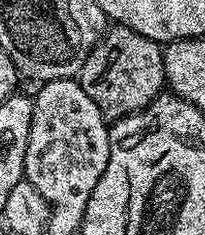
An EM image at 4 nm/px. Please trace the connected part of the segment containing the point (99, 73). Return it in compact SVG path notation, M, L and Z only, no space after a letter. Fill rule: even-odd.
M122 24L110 27L83 62L79 79L87 98L99 106L106 121L122 120L162 95L166 87L162 45Z

